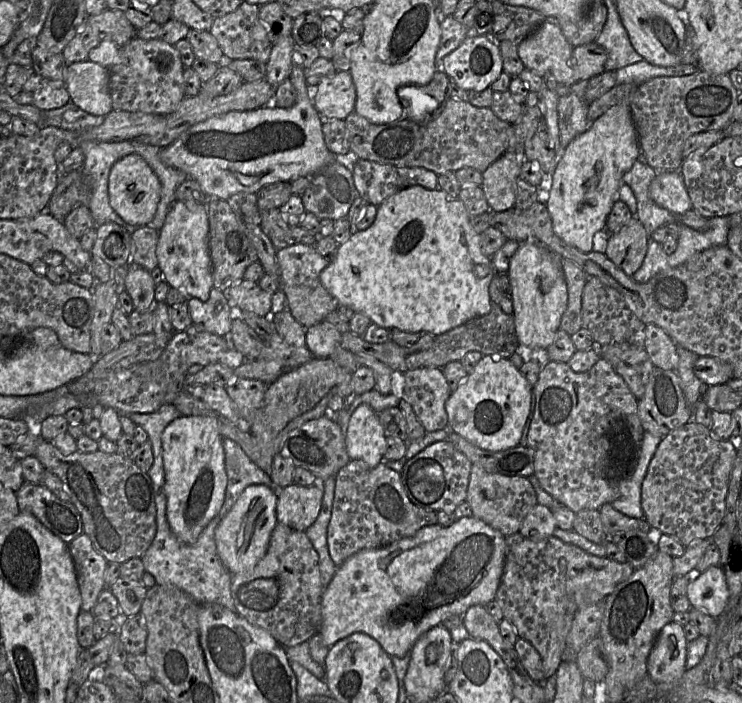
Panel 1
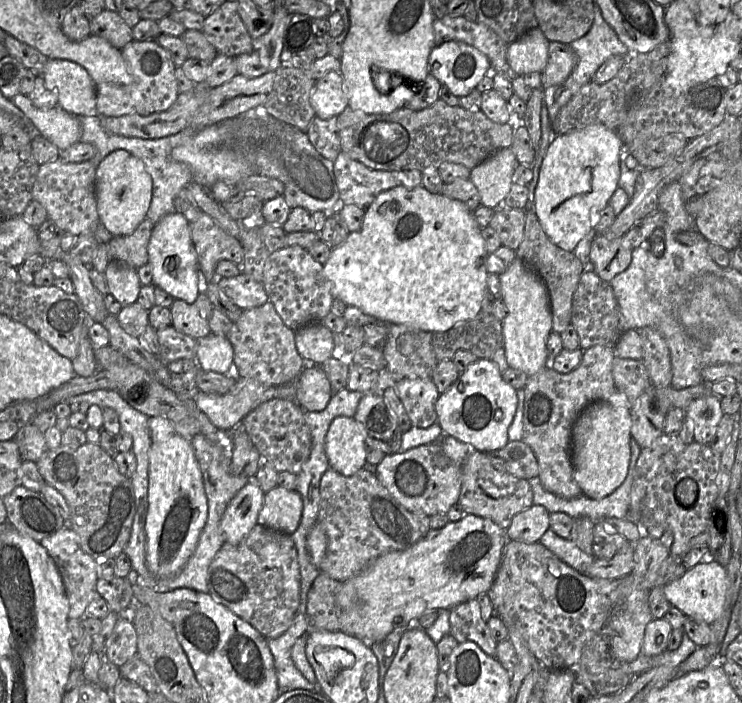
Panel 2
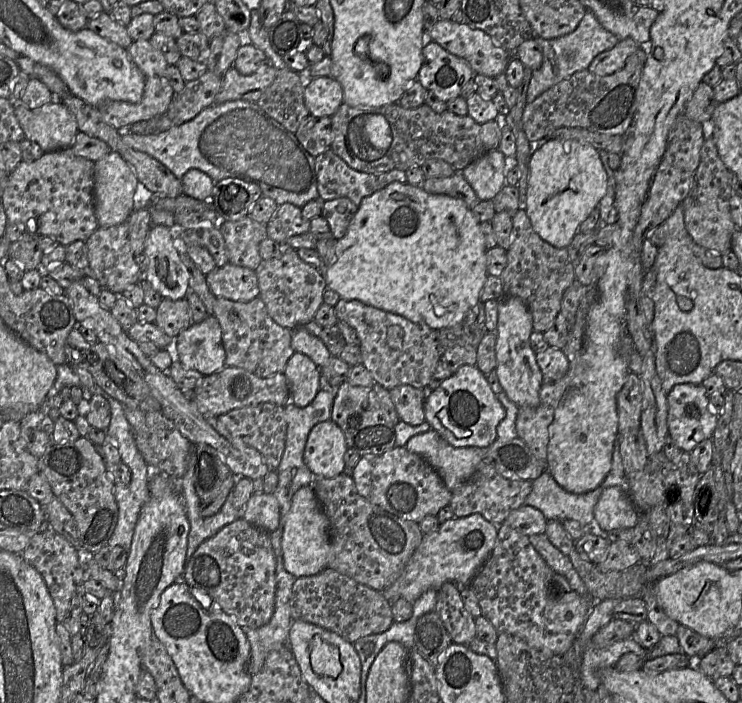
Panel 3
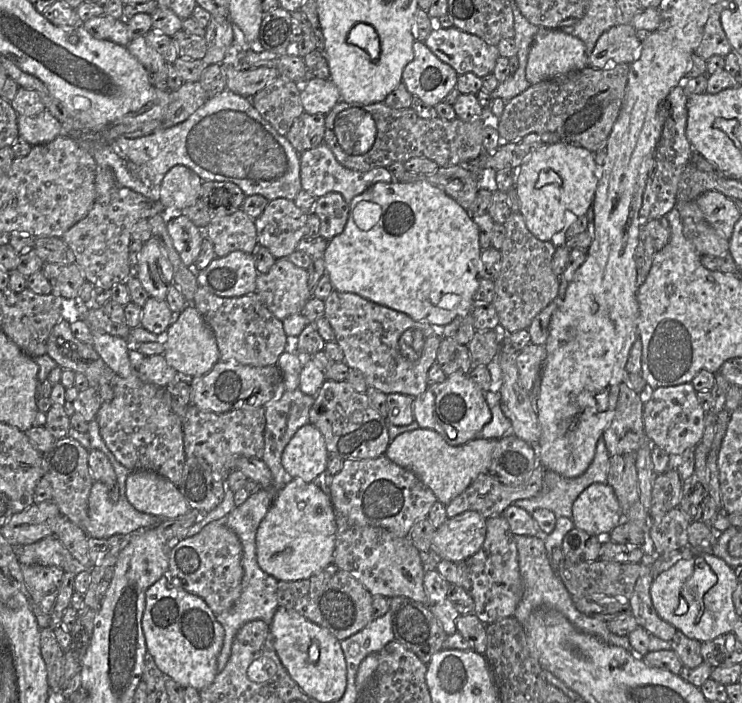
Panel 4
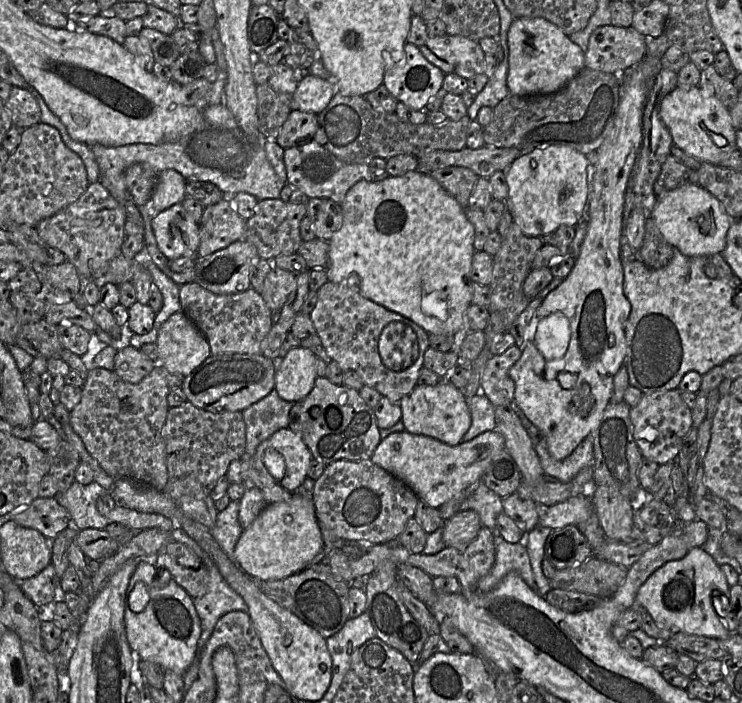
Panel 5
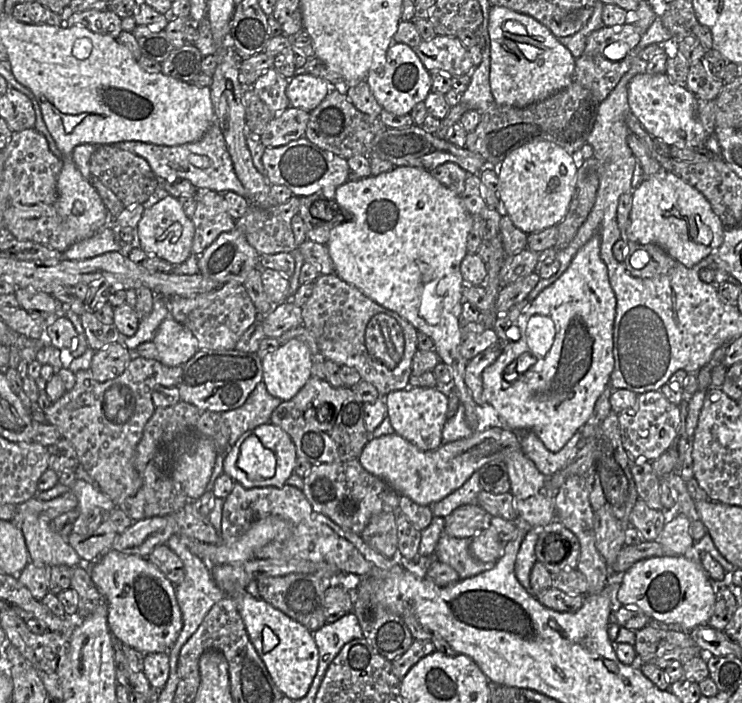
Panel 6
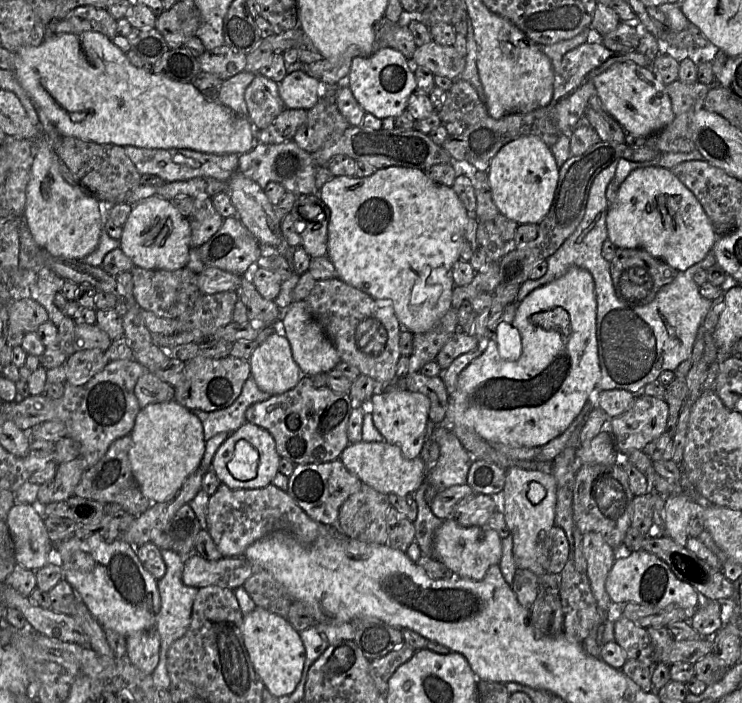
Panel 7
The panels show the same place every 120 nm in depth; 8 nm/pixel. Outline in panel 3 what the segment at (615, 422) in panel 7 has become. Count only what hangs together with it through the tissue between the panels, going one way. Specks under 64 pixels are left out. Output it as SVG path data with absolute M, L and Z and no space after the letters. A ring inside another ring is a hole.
M679 384L667 393L669 439L690 452L713 436L718 416L709 409L709 394L701 385Z

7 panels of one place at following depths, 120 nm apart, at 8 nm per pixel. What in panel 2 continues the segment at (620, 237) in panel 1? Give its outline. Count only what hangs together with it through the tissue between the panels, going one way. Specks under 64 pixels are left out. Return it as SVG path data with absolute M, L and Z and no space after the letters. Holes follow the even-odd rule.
M597 235L592 242L587 261L602 280L610 282L629 267L633 250L624 247L620 238L608 240Z

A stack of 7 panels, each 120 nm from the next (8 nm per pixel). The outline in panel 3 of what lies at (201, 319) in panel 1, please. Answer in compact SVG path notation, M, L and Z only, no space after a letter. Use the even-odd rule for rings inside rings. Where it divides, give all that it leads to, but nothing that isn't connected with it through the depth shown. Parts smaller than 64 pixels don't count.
M163 298L156 310L154 324L172 338L176 338L181 331L192 324L191 310L185 299Z

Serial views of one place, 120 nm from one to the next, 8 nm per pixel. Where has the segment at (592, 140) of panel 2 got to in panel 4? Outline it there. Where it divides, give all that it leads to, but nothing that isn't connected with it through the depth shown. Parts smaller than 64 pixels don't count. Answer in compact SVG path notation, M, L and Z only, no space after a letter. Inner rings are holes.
M559 142L531 153L515 172L519 212L523 215L529 231L541 241L552 242L554 236L563 236L568 227L582 216L586 216L589 208L593 206L599 182L600 166L595 164L594 153L582 146Z

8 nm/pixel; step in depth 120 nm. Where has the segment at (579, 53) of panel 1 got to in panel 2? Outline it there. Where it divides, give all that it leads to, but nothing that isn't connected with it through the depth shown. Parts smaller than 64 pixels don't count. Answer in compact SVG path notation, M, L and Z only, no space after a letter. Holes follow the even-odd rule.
M550 42L547 65L541 72L542 87L558 86L564 83L576 63L576 54L569 44Z

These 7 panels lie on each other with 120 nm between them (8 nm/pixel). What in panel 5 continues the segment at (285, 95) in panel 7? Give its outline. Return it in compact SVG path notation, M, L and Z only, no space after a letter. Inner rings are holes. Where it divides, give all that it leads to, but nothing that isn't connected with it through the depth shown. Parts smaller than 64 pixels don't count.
M306 75L292 94L293 109L319 114L337 93L332 80Z

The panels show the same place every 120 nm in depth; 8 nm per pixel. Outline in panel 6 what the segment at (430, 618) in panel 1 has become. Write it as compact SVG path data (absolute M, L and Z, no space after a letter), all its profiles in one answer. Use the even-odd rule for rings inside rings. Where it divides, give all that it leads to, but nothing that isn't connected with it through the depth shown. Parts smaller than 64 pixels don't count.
M476 504L463 505L444 518L444 533L456 538L472 539L488 527L490 518L491 516Z

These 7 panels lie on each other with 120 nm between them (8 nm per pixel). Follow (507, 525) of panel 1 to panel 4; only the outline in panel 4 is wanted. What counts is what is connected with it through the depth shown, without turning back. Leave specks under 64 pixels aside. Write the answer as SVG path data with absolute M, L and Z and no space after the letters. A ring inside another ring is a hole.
M538 464L521 483L508 486L491 477L487 472L480 474L459 496L446 505L448 518L465 511L476 511L485 519L502 516L505 509L517 500L537 496L543 488L545 469Z

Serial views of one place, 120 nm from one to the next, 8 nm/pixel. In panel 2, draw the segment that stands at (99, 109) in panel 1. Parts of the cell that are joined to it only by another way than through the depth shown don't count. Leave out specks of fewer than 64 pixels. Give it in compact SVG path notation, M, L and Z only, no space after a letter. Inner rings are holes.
M48 59L40 75L46 88L57 95L59 107L76 117L98 115L96 85L84 67L68 60Z

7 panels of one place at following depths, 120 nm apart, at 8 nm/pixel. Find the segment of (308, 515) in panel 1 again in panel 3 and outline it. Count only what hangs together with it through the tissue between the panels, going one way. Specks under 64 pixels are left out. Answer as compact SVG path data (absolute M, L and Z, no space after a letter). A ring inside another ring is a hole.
M272 493L252 495L241 517L251 525L266 532L274 532L281 526L280 506Z

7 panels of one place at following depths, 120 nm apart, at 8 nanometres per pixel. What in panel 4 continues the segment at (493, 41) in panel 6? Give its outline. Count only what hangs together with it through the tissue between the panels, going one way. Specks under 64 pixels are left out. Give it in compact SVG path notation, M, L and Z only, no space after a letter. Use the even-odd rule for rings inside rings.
M539 29L528 53L525 75L531 85L553 80L587 66L585 44L560 29Z

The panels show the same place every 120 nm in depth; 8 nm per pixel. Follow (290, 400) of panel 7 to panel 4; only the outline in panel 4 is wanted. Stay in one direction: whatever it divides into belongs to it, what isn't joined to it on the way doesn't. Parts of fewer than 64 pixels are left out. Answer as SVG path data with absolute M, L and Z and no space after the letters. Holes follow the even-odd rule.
M324 381L310 409L309 424L323 435L330 457L373 459L385 455L390 443L386 420L373 408L365 393L356 392L346 381Z

